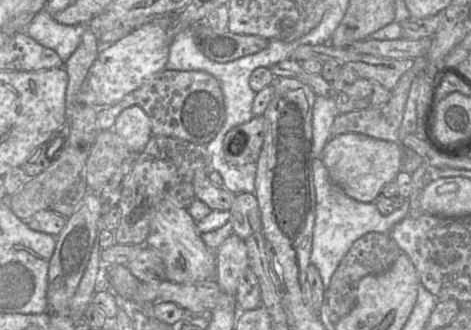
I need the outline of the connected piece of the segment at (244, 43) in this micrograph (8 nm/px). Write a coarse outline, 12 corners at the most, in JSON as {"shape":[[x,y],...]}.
{"shape":[[204,18],[189,29],[197,48],[218,63],[269,44],[256,35],[217,33]]}

